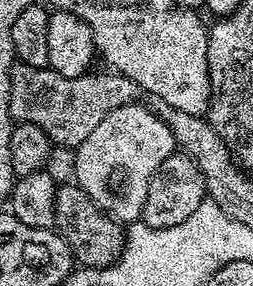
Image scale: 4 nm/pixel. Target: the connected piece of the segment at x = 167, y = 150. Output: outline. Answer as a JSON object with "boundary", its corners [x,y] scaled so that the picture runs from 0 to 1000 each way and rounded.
{"boundary":[[[565,357],[502,360],[451,395],[419,395],[356,479],[296,517],[300,615],[292,636],[320,654],[435,762],[478,787],[549,769],[565,745],[593,633],[628,580],[700,524],[696,486],[628,399],[581,388]]]}

